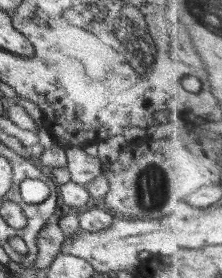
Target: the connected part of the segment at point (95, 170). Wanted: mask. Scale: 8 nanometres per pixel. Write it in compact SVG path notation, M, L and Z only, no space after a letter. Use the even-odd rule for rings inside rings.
M83 146L67 147L65 153L72 182L86 184L102 173L100 158L88 155Z

